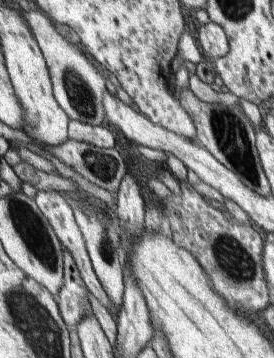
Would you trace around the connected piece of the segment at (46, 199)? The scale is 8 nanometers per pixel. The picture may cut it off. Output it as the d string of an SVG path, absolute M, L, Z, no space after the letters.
M38 191L34 201L48 219L63 248L72 255L88 292L99 298L105 308L116 318L112 302L94 272L84 235L76 222L73 208L68 200L56 191Z

